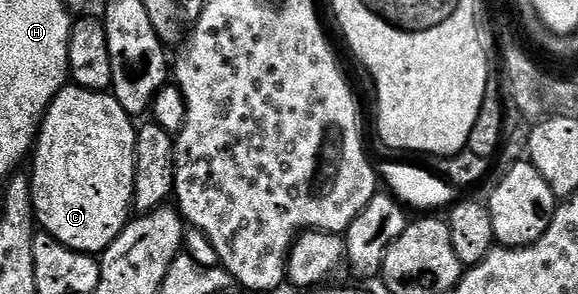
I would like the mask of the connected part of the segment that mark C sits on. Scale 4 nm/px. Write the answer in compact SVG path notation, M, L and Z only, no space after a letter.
M66 85L45 110L31 152L33 171L29 175L29 188L36 226L67 249L97 257L109 248L115 237L119 237L134 210L137 127L112 93L105 92L104 95L89 89L85 85Z

